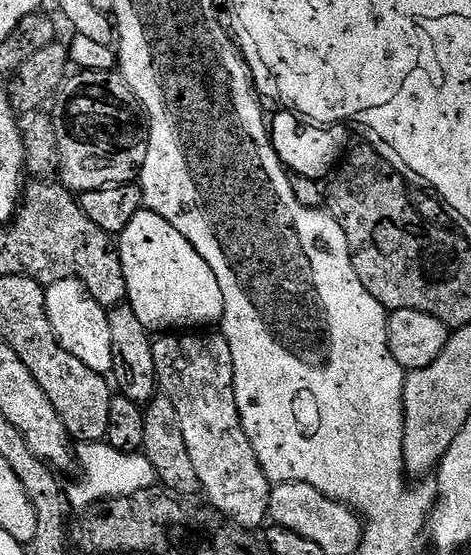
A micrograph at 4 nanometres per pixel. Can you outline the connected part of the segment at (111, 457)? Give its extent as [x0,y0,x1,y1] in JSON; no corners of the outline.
[66,441,156,509]

